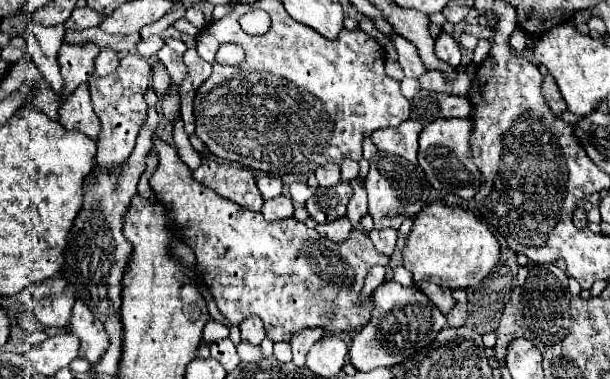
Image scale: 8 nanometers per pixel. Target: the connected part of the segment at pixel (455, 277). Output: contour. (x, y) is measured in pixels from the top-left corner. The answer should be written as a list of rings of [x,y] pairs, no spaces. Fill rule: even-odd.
[[[432,202],[416,214],[412,232],[404,246],[404,268],[414,274],[414,282],[436,282],[450,290],[480,284],[498,260],[500,246],[488,226],[468,210],[450,208],[440,202]]]

